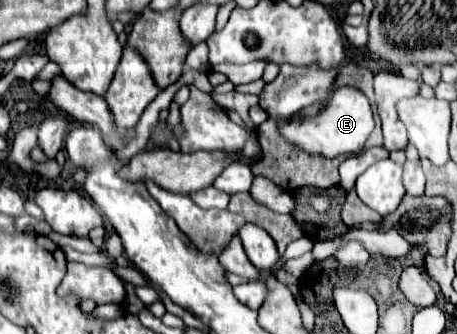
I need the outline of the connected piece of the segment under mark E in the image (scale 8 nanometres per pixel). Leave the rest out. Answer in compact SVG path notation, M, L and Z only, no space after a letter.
M340 87L336 95L332 95L330 103L324 107L324 113L320 111L318 117L312 117L306 121L300 119L298 123L294 123L294 117L286 121L278 119L278 125L290 143L306 149L308 153L336 157L340 153L358 153L364 147L368 135L374 129L374 117L364 93L360 93L354 87Z

